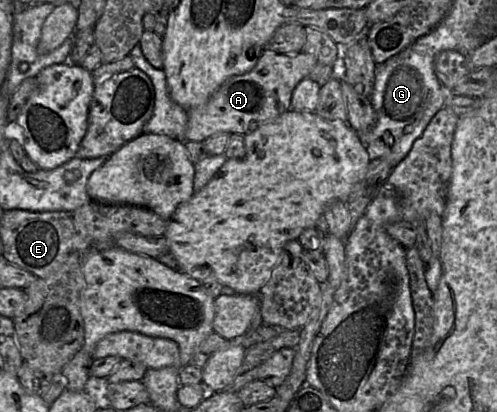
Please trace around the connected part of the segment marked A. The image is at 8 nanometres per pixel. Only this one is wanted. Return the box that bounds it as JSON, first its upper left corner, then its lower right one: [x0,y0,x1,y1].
[185,50,316,142]

